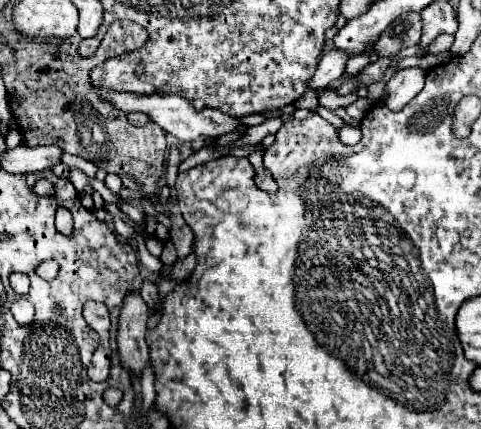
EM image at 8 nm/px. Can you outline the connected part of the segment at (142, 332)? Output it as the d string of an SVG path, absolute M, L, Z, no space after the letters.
M128 291L118 323L118 347L122 365L134 373L140 373L148 361L148 345L146 345L148 315L150 307L144 303L140 293Z

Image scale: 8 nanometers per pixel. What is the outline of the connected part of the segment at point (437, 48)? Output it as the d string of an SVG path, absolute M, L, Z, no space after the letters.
M440 35L440 37L438 37L438 41L436 41L436 43L432 43L430 51L432 51L432 53L440 53L440 51L450 51L452 43L454 43L454 35Z

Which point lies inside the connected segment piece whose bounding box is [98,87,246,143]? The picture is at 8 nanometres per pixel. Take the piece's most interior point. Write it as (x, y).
(177, 117)

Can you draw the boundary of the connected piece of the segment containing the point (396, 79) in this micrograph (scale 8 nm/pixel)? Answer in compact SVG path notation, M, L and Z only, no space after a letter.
M420 67L400 69L388 81L380 103L386 105L390 111L400 111L404 105L408 105L422 91L424 79L426 79L426 71Z

